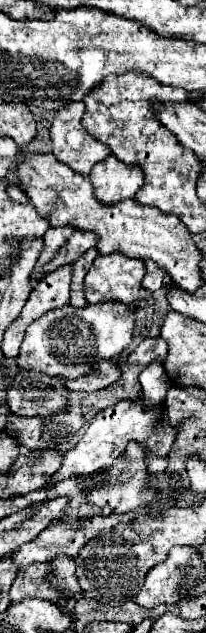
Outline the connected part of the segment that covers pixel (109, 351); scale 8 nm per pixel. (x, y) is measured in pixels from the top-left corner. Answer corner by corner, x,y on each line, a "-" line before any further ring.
100,302
88,304
84,308
74,308
70,304
42,314
26,330
26,338
16,360
18,370
44,372
48,376
78,378
90,372
96,362
110,360
118,356
130,342
134,330
134,312
126,304

